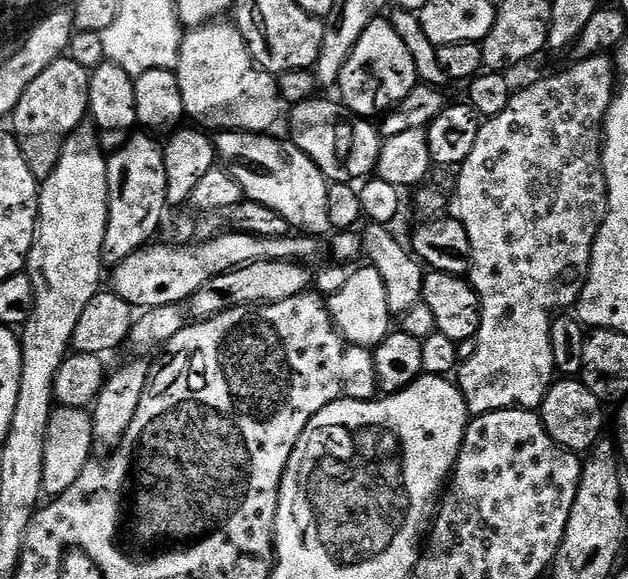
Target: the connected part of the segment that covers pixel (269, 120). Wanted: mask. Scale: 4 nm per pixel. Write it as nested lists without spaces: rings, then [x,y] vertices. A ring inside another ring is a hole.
[[[215,21],[204,26],[191,28],[183,34],[179,59],[175,67],[175,75],[180,85],[181,97],[184,98],[185,116],[194,119],[197,126],[208,131],[230,130],[248,131],[254,134],[269,132],[278,119],[277,78],[263,70],[252,59],[243,35],[231,22]]]

